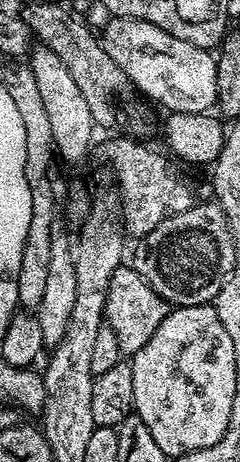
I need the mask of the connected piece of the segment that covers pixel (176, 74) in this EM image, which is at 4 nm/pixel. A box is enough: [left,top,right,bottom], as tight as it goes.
[101,18,217,114]

